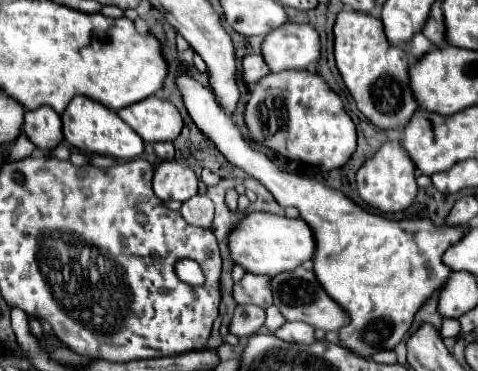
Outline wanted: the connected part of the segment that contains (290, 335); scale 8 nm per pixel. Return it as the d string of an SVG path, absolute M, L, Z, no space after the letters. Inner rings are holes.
M283 323L275 333L275 337L289 341L289 343L313 343L315 335L313 335L313 327L307 323Z

